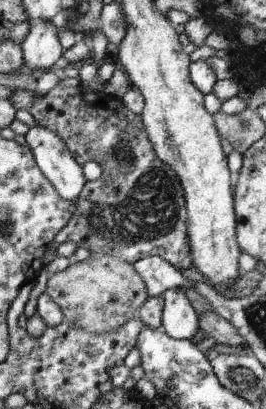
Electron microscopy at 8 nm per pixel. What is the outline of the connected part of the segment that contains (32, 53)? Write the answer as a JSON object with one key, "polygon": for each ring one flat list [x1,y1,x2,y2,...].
{"polygon":[[51,20,30,22,30,32,21,43,23,59,28,68,48,70,64,55,57,31]]}

